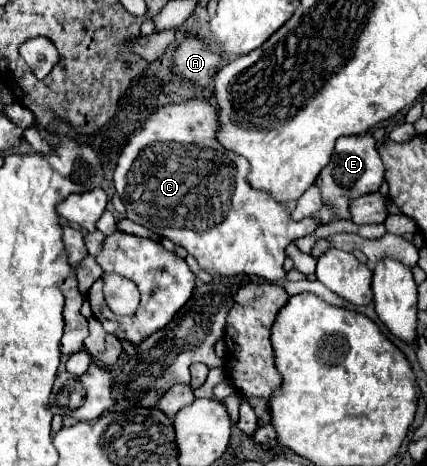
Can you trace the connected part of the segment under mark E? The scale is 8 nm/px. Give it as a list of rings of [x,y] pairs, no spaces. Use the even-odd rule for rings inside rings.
[[[358,134],[358,136],[340,136],[336,140],[334,154],[330,162],[318,174],[314,184],[320,188],[322,202],[328,204],[340,220],[348,220],[350,200],[370,194],[370,192],[378,192],[382,182],[384,182],[384,168],[382,168],[380,154],[376,150],[376,142],[370,134]]]

